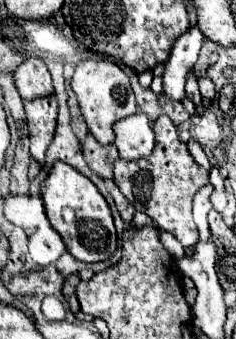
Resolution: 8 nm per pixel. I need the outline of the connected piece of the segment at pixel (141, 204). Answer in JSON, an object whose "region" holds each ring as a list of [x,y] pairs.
{"region":[[[159,117],[153,123],[153,131],[153,153],[139,161],[115,161],[113,181],[137,211],[149,215],[159,229],[175,235],[183,247],[193,247],[199,241],[199,231],[191,215],[191,205],[195,193],[209,181],[209,171],[195,163],[187,149],[187,143],[179,139],[177,127],[171,123],[169,117]]]}

